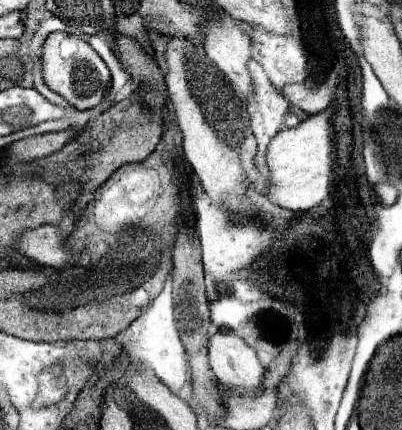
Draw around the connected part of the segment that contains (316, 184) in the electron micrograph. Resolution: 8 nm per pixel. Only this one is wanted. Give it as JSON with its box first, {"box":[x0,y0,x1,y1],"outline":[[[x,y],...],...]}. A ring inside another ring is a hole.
{"box":[264,113,332,211],"outline":[[[318,113],[292,129],[282,129],[270,141],[266,149],[266,163],[270,171],[270,185],[264,191],[270,203],[278,203],[282,209],[308,211],[320,205],[330,193],[332,181],[332,127],[328,113]]]}

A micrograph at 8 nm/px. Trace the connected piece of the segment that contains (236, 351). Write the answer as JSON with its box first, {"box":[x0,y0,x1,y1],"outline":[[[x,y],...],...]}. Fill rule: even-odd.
{"box":[208,329,264,393],"outline":[[[214,329],[208,337],[208,363],[216,379],[230,387],[252,393],[262,385],[264,365],[258,361],[252,347],[244,343],[234,331]]]}

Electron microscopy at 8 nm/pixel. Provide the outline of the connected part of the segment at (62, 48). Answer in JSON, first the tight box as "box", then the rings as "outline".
{"box":[42,31,110,109],"outline":[[[64,31],[50,33],[42,47],[42,79],[58,95],[76,109],[92,109],[100,105],[110,87],[110,73],[98,53],[78,35]]]}

